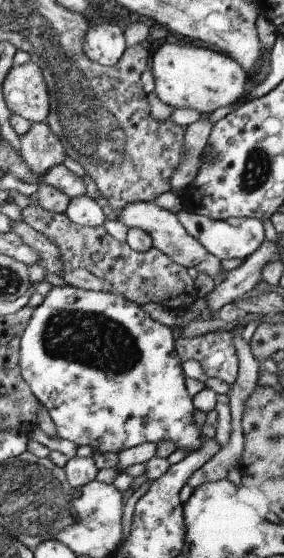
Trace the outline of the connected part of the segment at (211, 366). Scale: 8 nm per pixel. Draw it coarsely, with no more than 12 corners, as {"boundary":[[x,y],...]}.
{"boundary":[[234,333],[175,340],[182,364],[233,385],[238,376]]}

